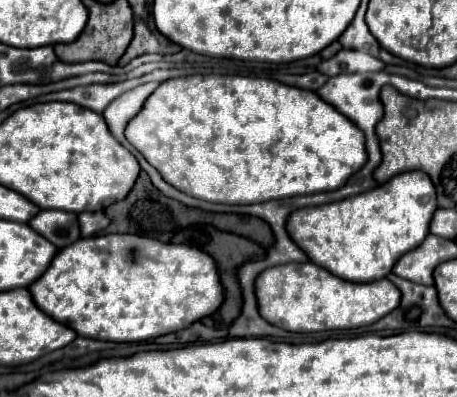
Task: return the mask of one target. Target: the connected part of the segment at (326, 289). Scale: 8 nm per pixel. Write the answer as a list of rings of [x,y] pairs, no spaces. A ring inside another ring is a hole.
[[[304,262],[264,270],[256,280],[256,296],[260,304],[260,314],[270,324],[290,332],[322,332],[368,326],[390,314],[400,304],[402,294],[388,278],[358,284],[336,278],[322,266]]]

